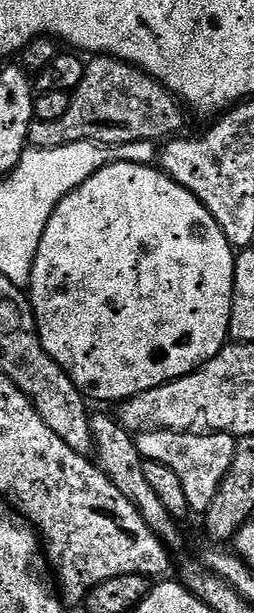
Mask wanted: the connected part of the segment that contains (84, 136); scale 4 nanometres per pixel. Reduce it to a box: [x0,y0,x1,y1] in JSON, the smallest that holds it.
[29,55,187,150]

